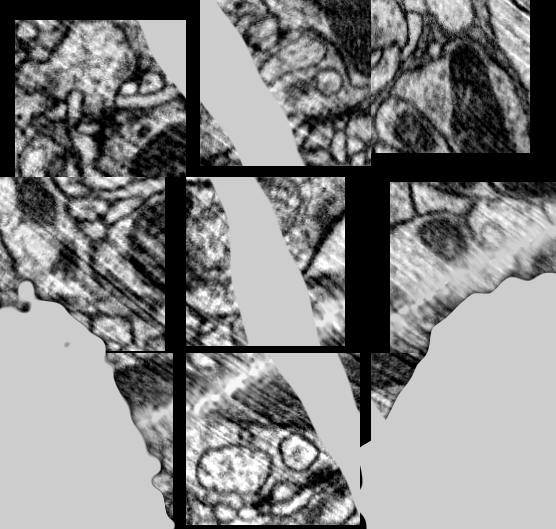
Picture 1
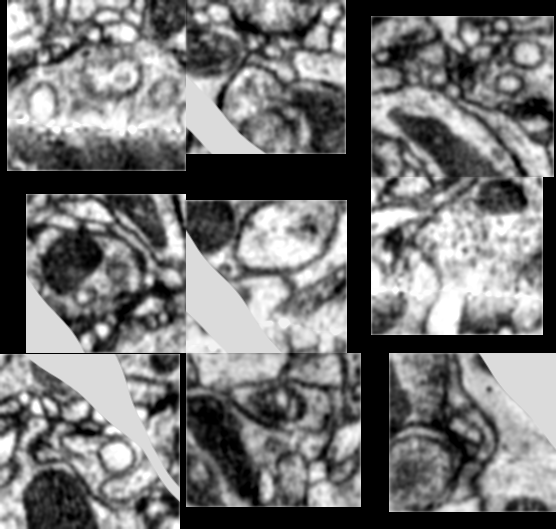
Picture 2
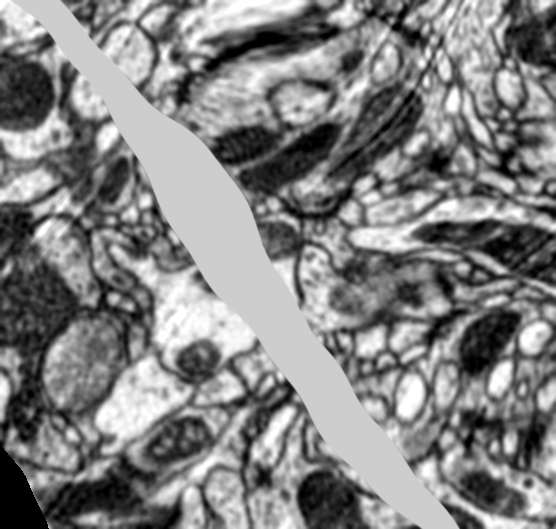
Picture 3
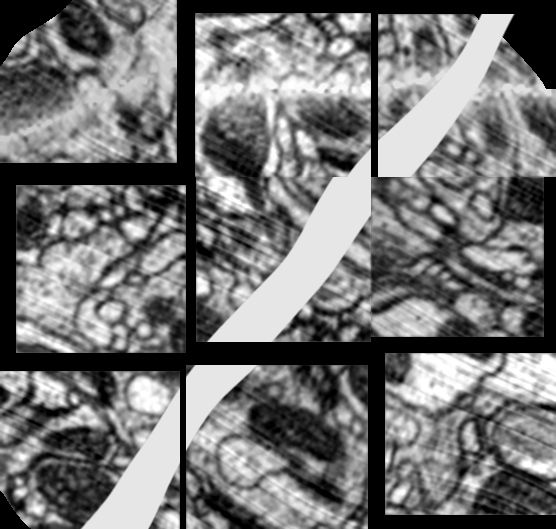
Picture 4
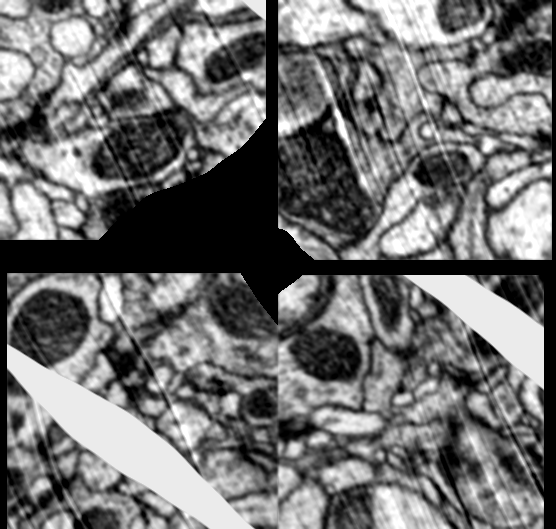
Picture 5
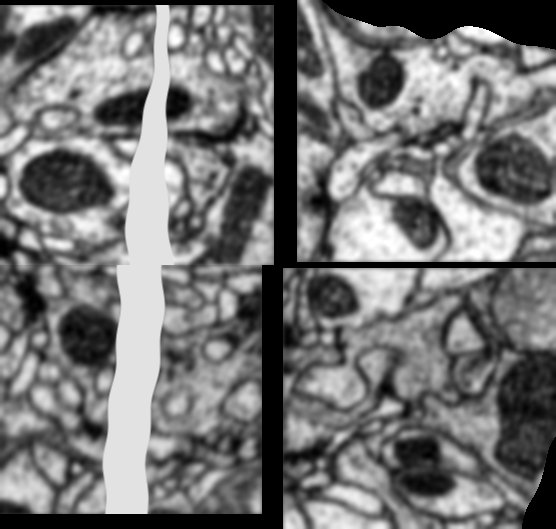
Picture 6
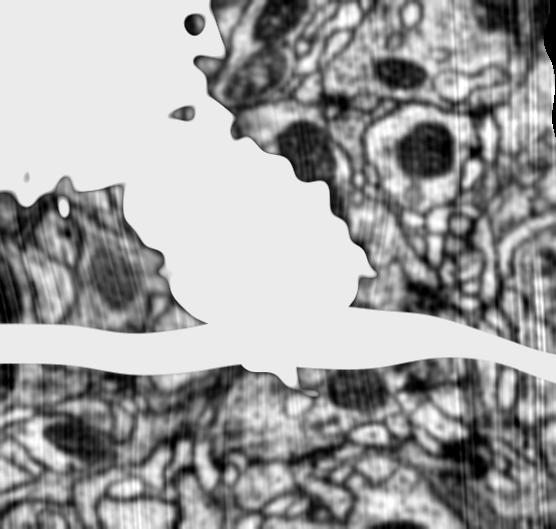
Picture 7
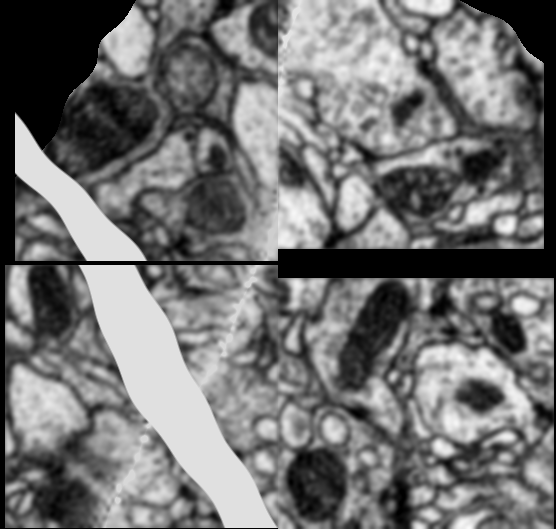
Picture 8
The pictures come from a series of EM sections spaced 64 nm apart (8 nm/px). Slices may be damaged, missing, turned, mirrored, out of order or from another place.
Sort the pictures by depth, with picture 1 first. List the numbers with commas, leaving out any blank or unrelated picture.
1, 2, 3, 4, 5, 6, 7, 8

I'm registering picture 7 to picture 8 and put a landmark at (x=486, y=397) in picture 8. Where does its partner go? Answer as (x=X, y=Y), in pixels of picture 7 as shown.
(x=434, y=143)

